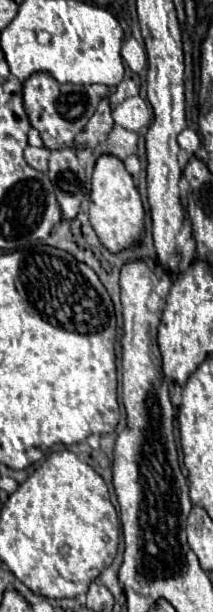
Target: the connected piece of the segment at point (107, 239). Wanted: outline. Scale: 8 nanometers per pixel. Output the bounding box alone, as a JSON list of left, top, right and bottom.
[89,155,145,253]

